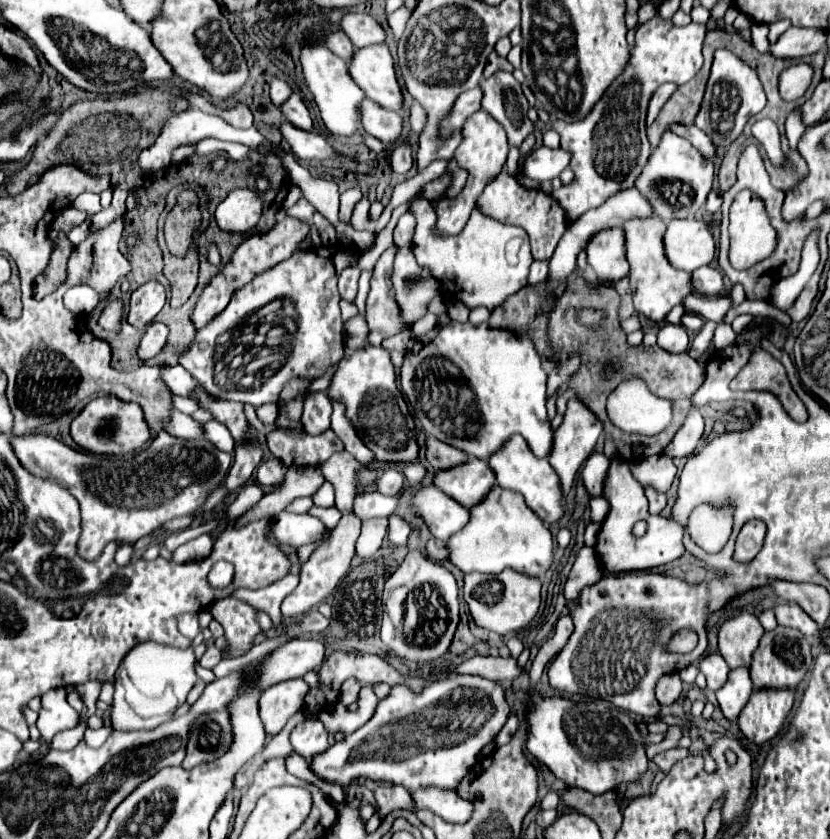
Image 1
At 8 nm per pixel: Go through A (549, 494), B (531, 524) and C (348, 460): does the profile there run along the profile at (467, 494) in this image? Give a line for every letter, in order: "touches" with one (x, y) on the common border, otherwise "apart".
A: touches (492, 471)
B: touches (484, 497)
C: apart

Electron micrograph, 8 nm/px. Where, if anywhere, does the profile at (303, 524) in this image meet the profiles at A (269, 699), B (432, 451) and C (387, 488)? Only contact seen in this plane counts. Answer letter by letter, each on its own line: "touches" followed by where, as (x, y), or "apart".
A: apart
B: apart
C: apart

